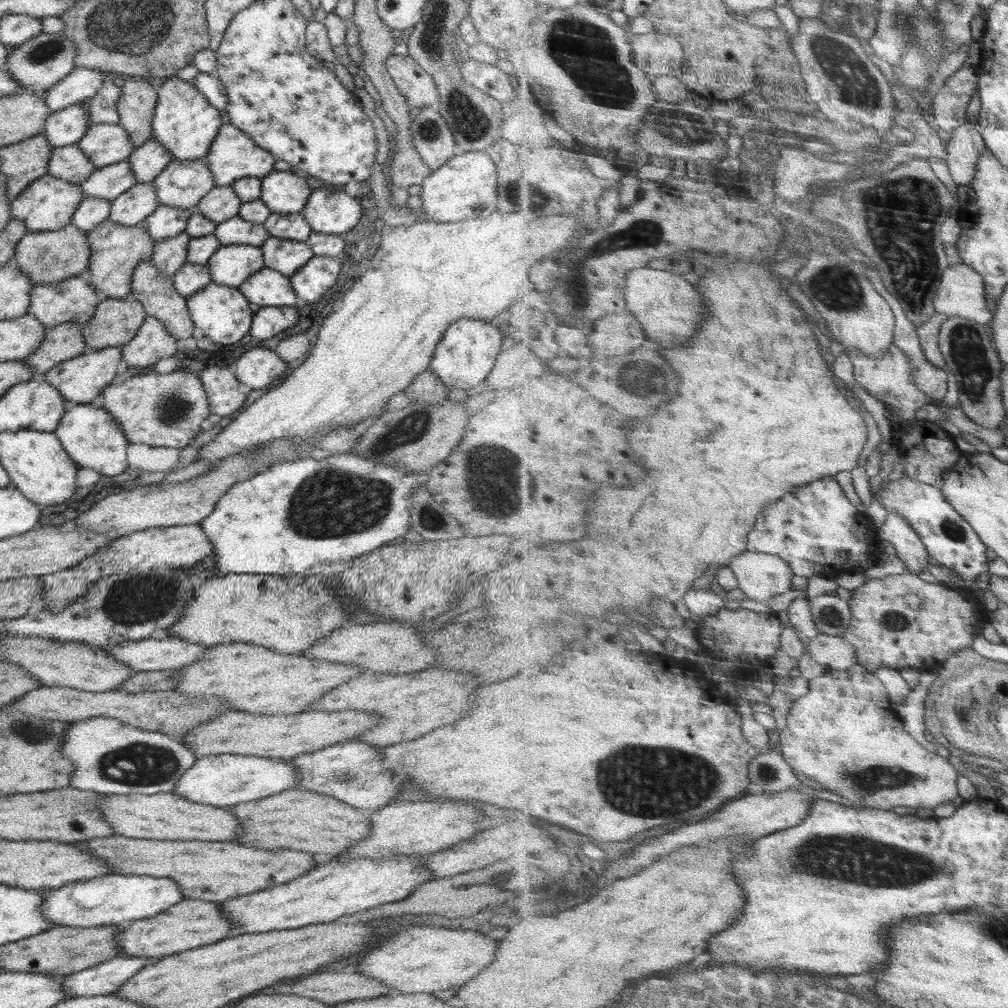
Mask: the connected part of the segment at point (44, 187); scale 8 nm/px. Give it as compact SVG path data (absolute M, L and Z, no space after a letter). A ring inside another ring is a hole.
M50 174L33 180L14 200L10 202L10 217L26 224L30 232L56 231L64 228L72 220L76 207L80 204L82 188L72 182L64 182Z

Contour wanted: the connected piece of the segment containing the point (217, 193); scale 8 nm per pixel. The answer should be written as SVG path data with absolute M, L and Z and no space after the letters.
M215 186L198 202L196 212L220 224L238 216L241 203L231 186Z

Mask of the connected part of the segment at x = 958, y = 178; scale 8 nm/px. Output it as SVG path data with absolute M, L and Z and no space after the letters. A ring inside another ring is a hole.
M966 122L954 132L948 143L948 156L952 176L959 185L972 185L978 173L982 153L987 149L986 139L979 125Z

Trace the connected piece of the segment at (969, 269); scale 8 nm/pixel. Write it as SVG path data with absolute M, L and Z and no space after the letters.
M968 263L952 265L945 272L935 298L937 312L948 316L974 319L982 324L992 323L992 314L986 298L986 277Z

